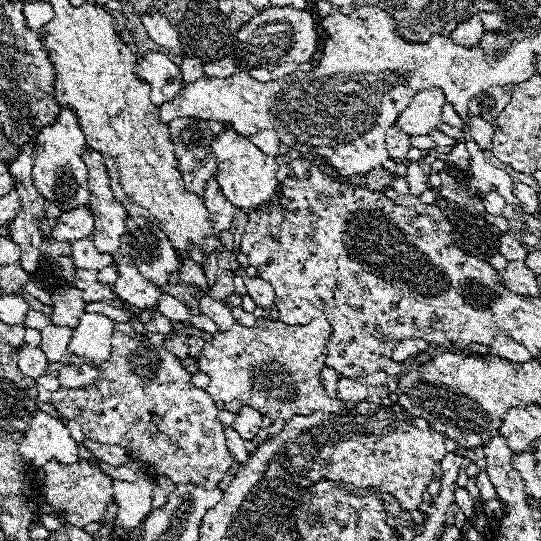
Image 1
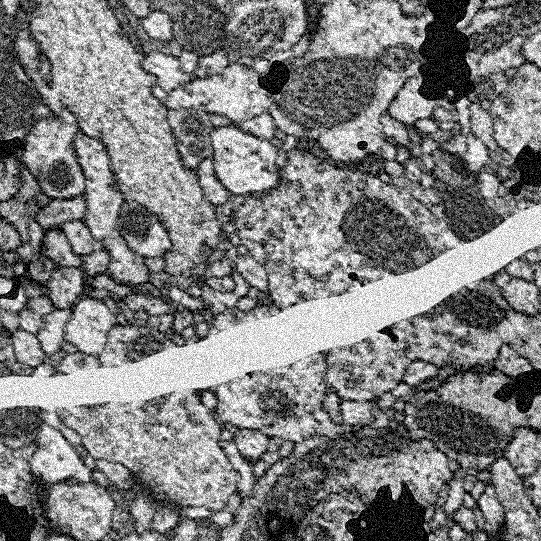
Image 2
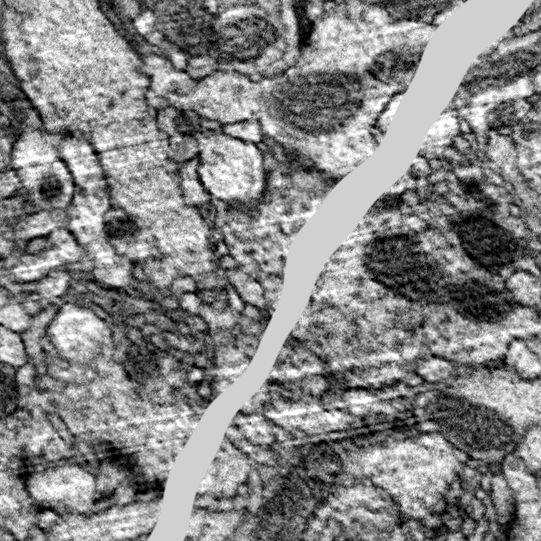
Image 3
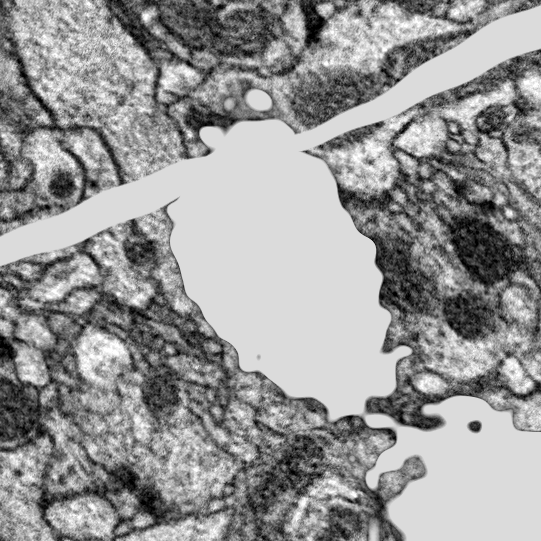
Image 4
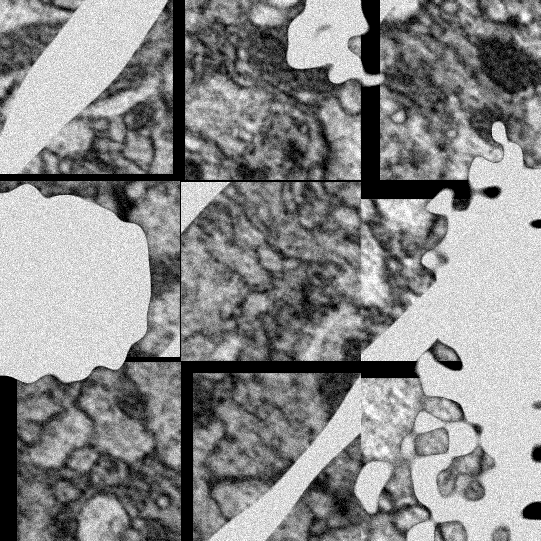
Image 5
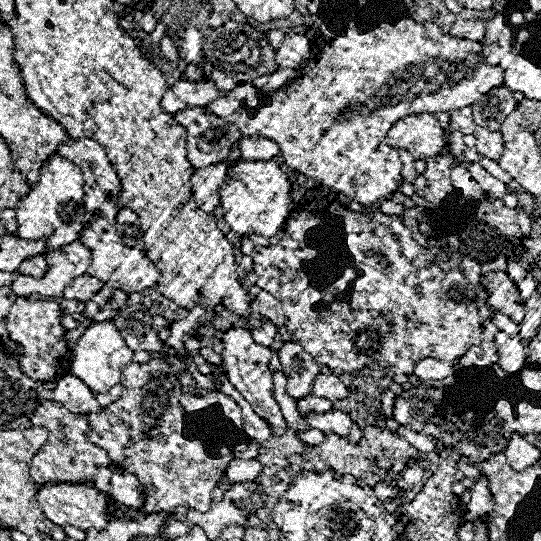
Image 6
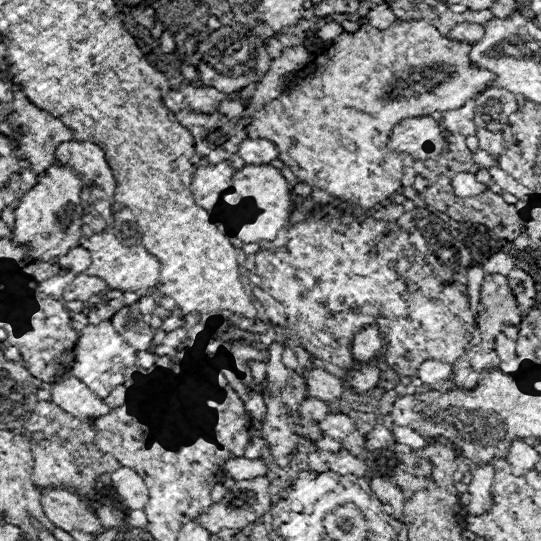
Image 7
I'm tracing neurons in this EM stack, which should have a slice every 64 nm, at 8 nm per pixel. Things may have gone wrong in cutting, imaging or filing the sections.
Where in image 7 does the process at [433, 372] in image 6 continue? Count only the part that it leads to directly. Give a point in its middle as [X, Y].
[431, 372]

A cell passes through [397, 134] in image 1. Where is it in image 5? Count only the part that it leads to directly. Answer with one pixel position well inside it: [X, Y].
[52, 163]

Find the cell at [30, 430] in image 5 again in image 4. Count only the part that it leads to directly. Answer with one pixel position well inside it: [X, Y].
[25, 272]

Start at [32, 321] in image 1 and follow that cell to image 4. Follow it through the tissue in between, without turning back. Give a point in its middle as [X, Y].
[59, 323]

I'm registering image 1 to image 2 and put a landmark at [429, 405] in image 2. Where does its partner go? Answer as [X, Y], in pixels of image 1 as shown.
[423, 386]

